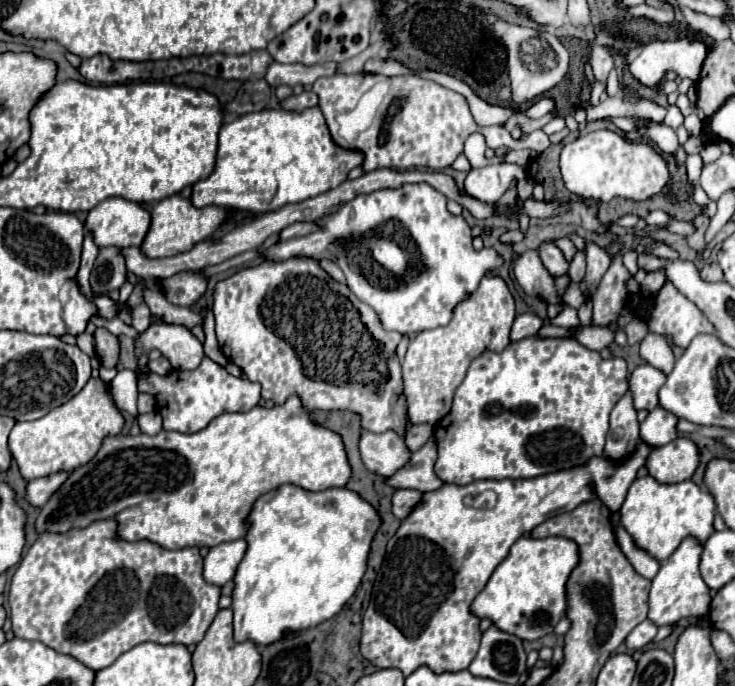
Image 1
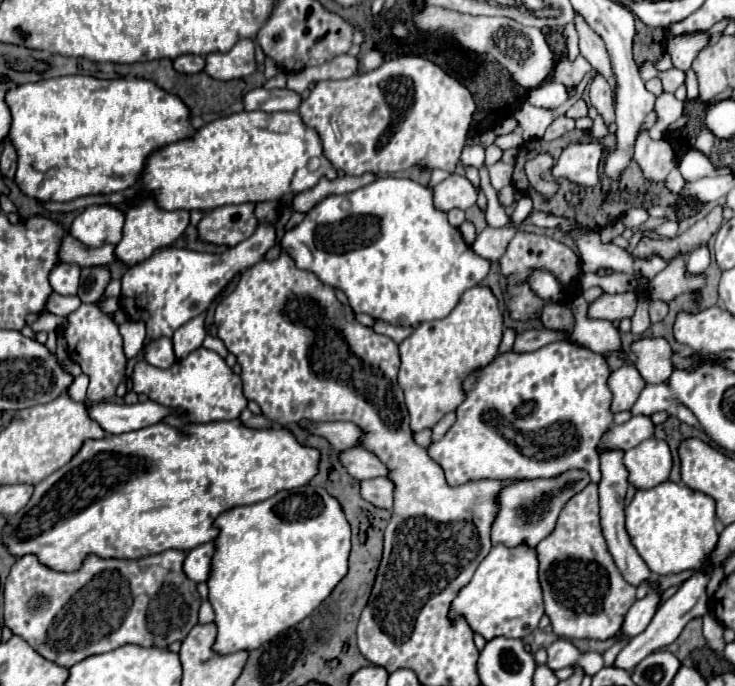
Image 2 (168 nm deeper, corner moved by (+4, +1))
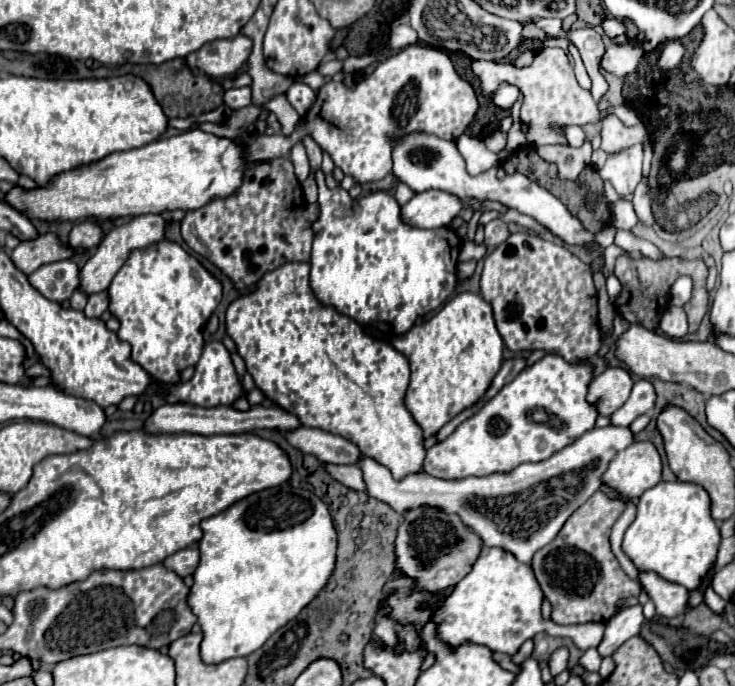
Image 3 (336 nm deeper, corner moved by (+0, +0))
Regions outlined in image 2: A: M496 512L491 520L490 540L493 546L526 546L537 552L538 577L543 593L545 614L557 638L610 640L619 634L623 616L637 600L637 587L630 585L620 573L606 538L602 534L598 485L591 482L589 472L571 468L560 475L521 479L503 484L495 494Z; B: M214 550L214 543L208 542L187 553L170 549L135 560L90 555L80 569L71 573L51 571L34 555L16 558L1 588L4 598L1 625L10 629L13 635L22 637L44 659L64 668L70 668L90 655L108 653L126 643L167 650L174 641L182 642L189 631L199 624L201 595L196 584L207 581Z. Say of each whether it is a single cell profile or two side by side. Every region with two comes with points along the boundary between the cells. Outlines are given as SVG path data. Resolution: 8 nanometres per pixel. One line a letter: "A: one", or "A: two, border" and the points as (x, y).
A: two, border (591, 482), (564, 505), (551, 533), (535, 549)
B: two, border (186, 553), (182, 560), (182, 570), (187, 577), (196, 583)

